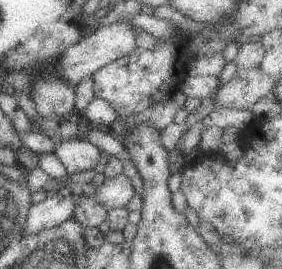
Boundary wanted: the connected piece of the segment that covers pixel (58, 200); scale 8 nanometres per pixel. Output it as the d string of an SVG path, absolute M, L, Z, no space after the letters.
M63 191L31 205L23 223L21 238L30 234L39 234L73 218L74 204L78 197L79 195L73 197L72 193Z

